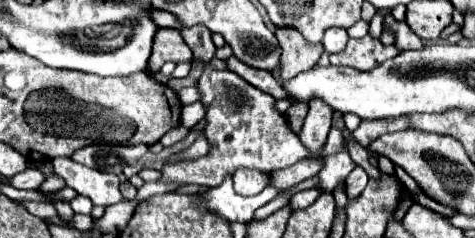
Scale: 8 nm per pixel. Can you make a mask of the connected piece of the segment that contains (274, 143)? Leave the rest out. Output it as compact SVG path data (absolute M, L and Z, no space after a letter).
M205 25L185 27L181 31L185 43L191 47L195 59L205 61L205 69L201 79L197 81L197 89L201 93L201 103L205 105L205 137L209 141L209 153L199 159L173 161L163 165L161 183L183 185L199 185L199 187L219 187L225 177L233 177L239 167L249 167L257 171L275 171L291 167L293 163L307 157L307 149L301 145L299 137L291 131L285 115L275 109L275 99L253 87L247 81L239 81L239 87L229 87L223 83L231 83L231 79L241 79L231 71L213 71L209 67L211 57L215 55L216 46L211 41L211 31Z

